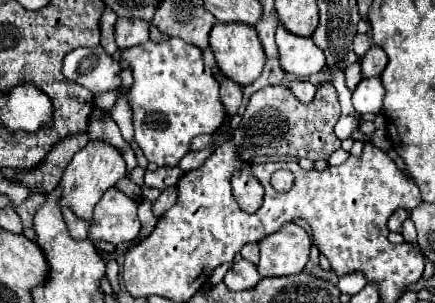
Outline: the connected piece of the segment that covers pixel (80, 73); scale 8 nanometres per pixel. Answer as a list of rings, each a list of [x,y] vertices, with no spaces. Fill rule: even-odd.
[[[103,46],[95,48],[77,48],[65,56],[63,74],[89,88],[93,94],[115,90],[121,84],[121,68],[119,64],[103,50]]]

